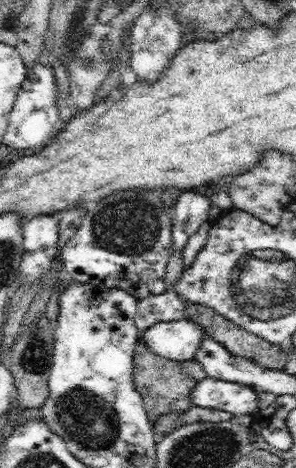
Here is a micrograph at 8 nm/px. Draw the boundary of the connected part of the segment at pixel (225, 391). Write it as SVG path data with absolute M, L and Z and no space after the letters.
M211 377L198 381L191 392L194 406L214 408L233 416L260 414L257 391L238 382L214 379Z

